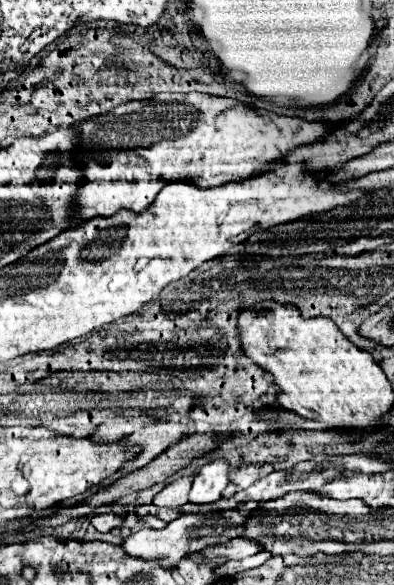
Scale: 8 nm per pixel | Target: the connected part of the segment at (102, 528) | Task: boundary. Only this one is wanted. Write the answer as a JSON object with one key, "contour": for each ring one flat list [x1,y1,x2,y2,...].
{"contour":[[112,513,94,515,94,517,92,517,92,525,94,525,96,531,100,531,100,533,108,533,108,531,112,531,112,529,116,529,116,527,122,525,122,517,112,515]]}

